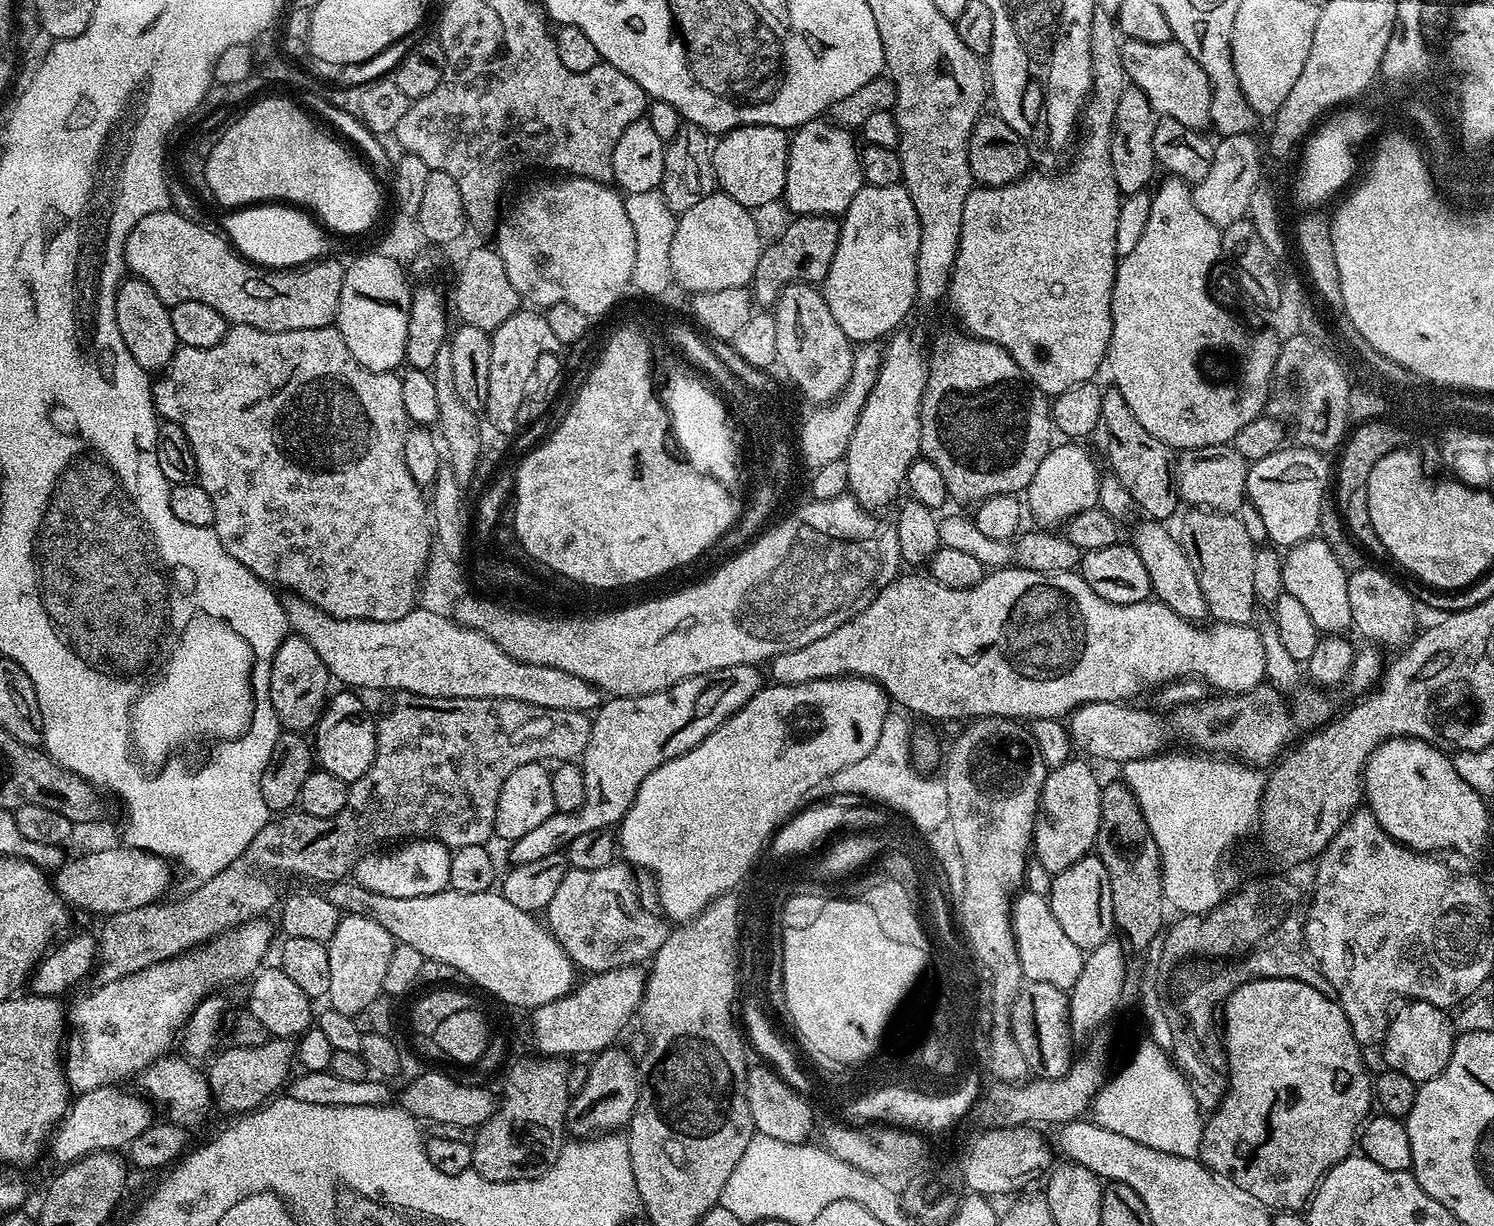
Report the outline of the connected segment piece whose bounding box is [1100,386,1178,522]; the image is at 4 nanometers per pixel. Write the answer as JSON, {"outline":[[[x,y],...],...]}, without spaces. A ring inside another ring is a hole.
{"outline":[[[1109,387],[1109,392],[1105,391],[1102,395],[1102,414],[1100,415],[1100,422],[1102,425],[1102,432],[1108,435],[1108,464],[1110,467],[1111,475],[1118,478],[1118,482],[1122,482],[1122,486],[1126,486],[1126,490],[1130,490],[1130,498],[1133,505],[1137,509],[1140,508],[1144,511],[1143,515],[1149,520],[1157,522],[1168,522],[1168,519],[1176,512],[1176,504],[1178,505],[1178,493],[1174,487],[1174,452],[1169,448],[1167,444],[1162,443],[1158,438],[1154,438],[1154,434],[1150,434],[1146,429],[1142,427],[1142,422],[1138,422],[1138,418],[1134,418],[1134,413],[1130,411],[1130,406],[1126,406],[1126,400],[1122,398],[1122,394],[1116,387]]]}

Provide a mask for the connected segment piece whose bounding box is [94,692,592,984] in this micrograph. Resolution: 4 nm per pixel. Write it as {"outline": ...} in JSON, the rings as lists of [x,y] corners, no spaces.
{"outline":[[[405,692],[403,694],[397,695],[393,700],[396,701],[393,702],[392,709],[390,709],[384,717],[379,717],[376,726],[376,753],[374,754],[374,762],[370,766],[370,770],[366,770],[366,774],[362,774],[362,778],[351,781],[350,787],[348,789],[348,801],[346,802],[346,806],[342,806],[342,810],[338,810],[338,814],[334,814],[334,818],[314,818],[310,814],[306,814],[305,812],[299,810],[289,810],[283,814],[277,815],[275,818],[269,819],[268,824],[266,826],[262,826],[262,830],[258,830],[258,834],[254,834],[254,838],[250,842],[250,846],[246,846],[246,850],[244,851],[243,856],[241,856],[235,864],[230,865],[230,867],[226,870],[222,870],[214,878],[210,878],[209,880],[197,883],[195,885],[196,889],[194,889],[193,892],[190,892],[186,896],[182,897],[181,900],[176,900],[173,902],[173,904],[168,904],[169,902],[157,902],[155,904],[147,904],[146,906],[138,906],[138,910],[126,910],[125,912],[119,912],[118,914],[107,917],[107,919],[103,921],[104,925],[102,925],[100,928],[100,948],[98,944],[98,947],[94,952],[95,959],[98,961],[94,968],[94,976],[97,976],[97,981],[99,981],[100,984],[105,984],[106,982],[114,982],[118,978],[126,978],[130,974],[146,970],[146,966],[154,966],[158,962],[173,960],[175,956],[187,953],[189,950],[195,949],[198,946],[195,946],[195,944],[200,943],[202,940],[204,940],[203,942],[209,941],[211,938],[217,937],[219,934],[222,934],[227,930],[234,928],[237,924],[245,924],[255,918],[263,917],[265,914],[268,914],[264,912],[270,911],[272,907],[273,911],[273,909],[275,909],[278,904],[278,899],[276,900],[276,888],[272,884],[260,884],[260,872],[285,872],[285,874],[288,876],[305,876],[305,878],[308,880],[317,880],[321,886],[327,886],[329,884],[343,881],[345,877],[347,877],[344,875],[346,875],[347,872],[349,875],[349,873],[355,869],[356,861],[359,860],[361,856],[373,851],[373,849],[375,849],[377,846],[384,846],[389,842],[404,842],[409,838],[419,838],[421,840],[437,840],[438,842],[442,842],[445,846],[447,846],[449,850],[455,850],[457,848],[461,848],[462,846],[478,846],[479,844],[487,845],[489,843],[488,839],[493,839],[494,831],[496,829],[494,814],[496,813],[496,807],[498,806],[498,794],[502,794],[502,786],[506,782],[506,778],[510,778],[510,774],[514,774],[514,770],[518,770],[518,766],[526,766],[527,764],[534,764],[537,762],[549,762],[548,760],[552,760],[551,762],[579,761],[581,757],[583,757],[584,751],[586,750],[586,742],[590,742],[590,730],[592,729],[592,722],[589,713],[586,712],[563,712],[562,710],[550,710],[549,708],[534,706],[533,704],[518,702],[517,700],[495,700],[494,698],[438,698],[437,696],[416,696],[412,692]]]}

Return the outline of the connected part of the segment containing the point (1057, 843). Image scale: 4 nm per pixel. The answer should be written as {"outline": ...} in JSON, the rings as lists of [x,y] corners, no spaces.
{"outline":[[[1069,758],[1062,766],[1049,771],[1032,827],[1030,848],[1035,863],[1053,874],[1066,870],[1093,851],[1100,825],[1102,780],[1096,777],[1095,770],[1091,768],[1093,765],[1087,759],[1076,759]]]}

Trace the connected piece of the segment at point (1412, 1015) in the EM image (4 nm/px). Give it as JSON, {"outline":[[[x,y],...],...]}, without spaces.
{"outline":[[[1409,1000],[1401,1005],[1389,1019],[1382,1041],[1385,1065],[1417,1082],[1434,1078],[1450,1062],[1452,1047],[1456,1045],[1453,1021],[1445,1009],[1425,1000]]]}

